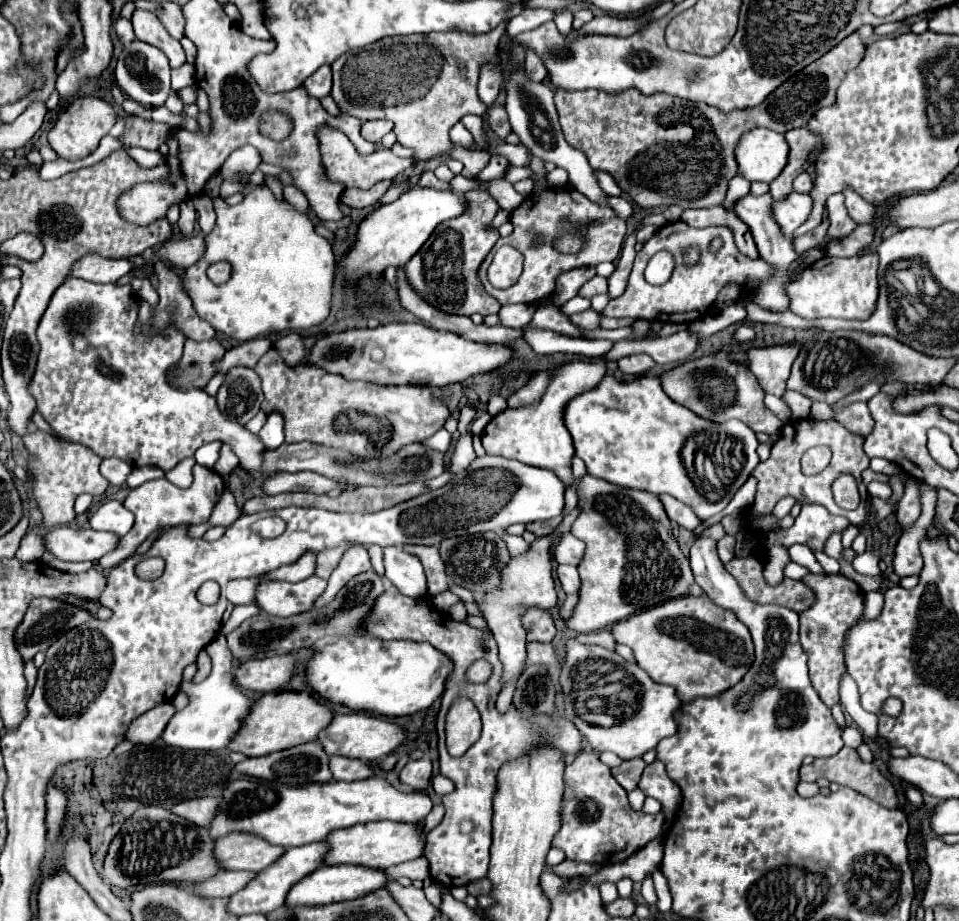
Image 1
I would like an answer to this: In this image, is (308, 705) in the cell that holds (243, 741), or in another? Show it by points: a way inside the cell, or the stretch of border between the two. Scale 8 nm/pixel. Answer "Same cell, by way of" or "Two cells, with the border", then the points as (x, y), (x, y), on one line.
Same cell, by way of (263, 728)

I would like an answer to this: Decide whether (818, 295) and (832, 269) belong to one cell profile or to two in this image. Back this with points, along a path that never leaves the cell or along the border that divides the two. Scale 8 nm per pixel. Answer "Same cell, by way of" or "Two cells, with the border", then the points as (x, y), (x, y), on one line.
Same cell, by way of (829, 285)

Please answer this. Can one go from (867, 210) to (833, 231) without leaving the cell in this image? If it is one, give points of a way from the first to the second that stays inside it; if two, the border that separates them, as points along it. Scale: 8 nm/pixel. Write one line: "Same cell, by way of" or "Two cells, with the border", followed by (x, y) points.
Two cells, with the border (841, 193), (845, 198), (844, 204), (847, 213), (850, 215), (850, 218), (852, 218), (852, 220), (856, 222), (857, 225)

